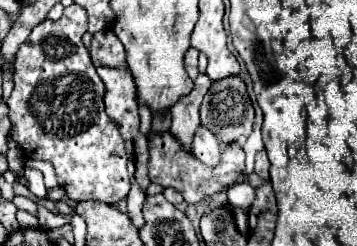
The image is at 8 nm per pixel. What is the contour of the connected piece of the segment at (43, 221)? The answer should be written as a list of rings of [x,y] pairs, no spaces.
[[[38,205],[38,216],[40,227],[45,229],[53,229],[64,224],[71,224],[71,219],[66,219],[62,215],[49,211],[41,205]]]

